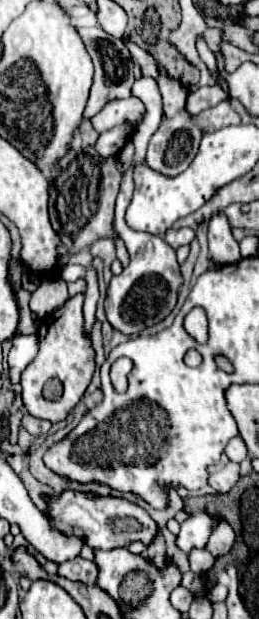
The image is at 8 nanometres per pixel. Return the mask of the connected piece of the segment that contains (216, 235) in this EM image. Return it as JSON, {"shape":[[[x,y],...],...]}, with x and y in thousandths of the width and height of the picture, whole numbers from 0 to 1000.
{"shape":[[[865,342],[819,346],[811,362],[803,362],[803,394],[811,394],[803,414],[819,423],[896,426],[934,417],[919,391],[903,388],[888,375],[888,359]]]}

